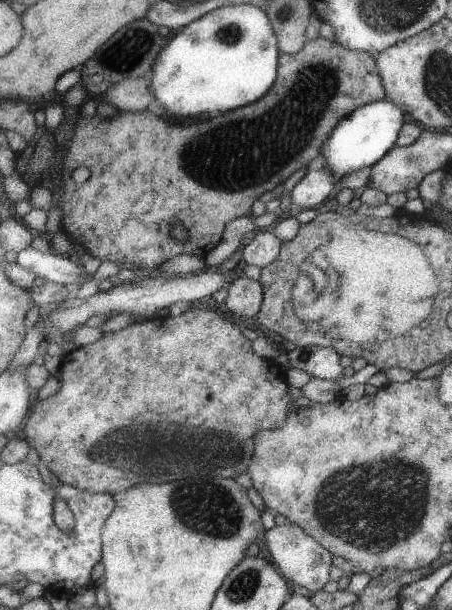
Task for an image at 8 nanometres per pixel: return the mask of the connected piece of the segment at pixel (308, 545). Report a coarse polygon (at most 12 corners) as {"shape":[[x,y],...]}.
{"shape":[[301,525],[269,529],[272,558],[289,583],[316,593],[335,555]]}

